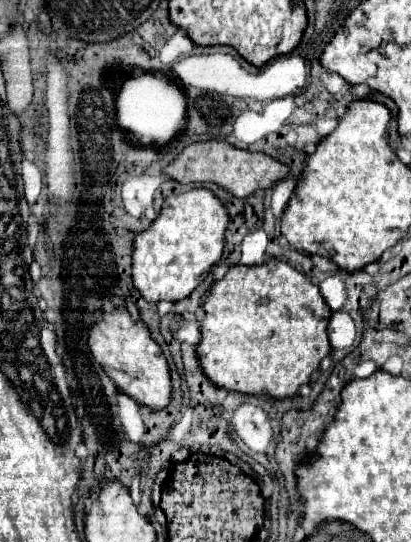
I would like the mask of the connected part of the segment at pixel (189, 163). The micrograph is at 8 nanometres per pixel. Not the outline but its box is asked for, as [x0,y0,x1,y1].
[163,140,289,198]

